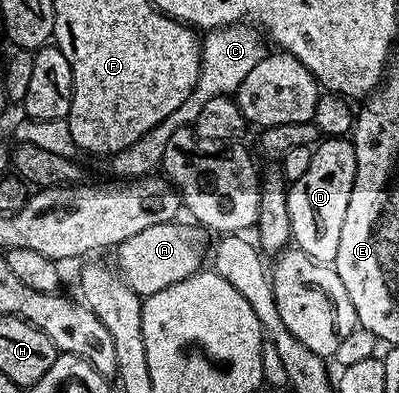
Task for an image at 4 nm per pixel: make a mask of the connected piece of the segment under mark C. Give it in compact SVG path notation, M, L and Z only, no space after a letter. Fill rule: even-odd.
M244 23L209 30L201 40L198 83L195 84L186 103L182 103L178 111L162 119L162 123L158 123L157 127L152 128L130 148L111 156L110 167L113 173L118 175L117 178L135 179L155 172L164 160L166 143L170 135L174 135L176 129L195 123L202 107L210 99L235 94L243 79L250 75L251 68L256 67L267 56L268 45L263 40L265 41L265 38L258 29Z

